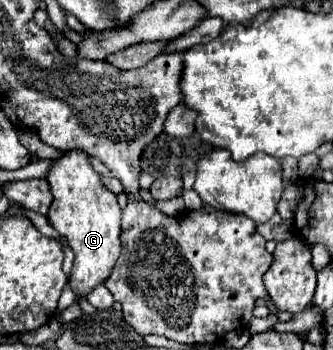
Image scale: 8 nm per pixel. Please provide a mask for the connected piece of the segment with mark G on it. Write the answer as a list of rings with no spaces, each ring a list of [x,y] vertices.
[[[70,150],[62,158],[58,158],[46,180],[54,196],[48,210],[48,222],[60,236],[66,238],[68,246],[74,252],[74,266],[68,284],[80,298],[92,292],[98,284],[104,284],[104,280],[108,280],[108,274],[114,270],[114,264],[122,250],[120,206],[116,202],[116,194],[100,184],[100,176],[92,170],[88,156],[80,150]]]

